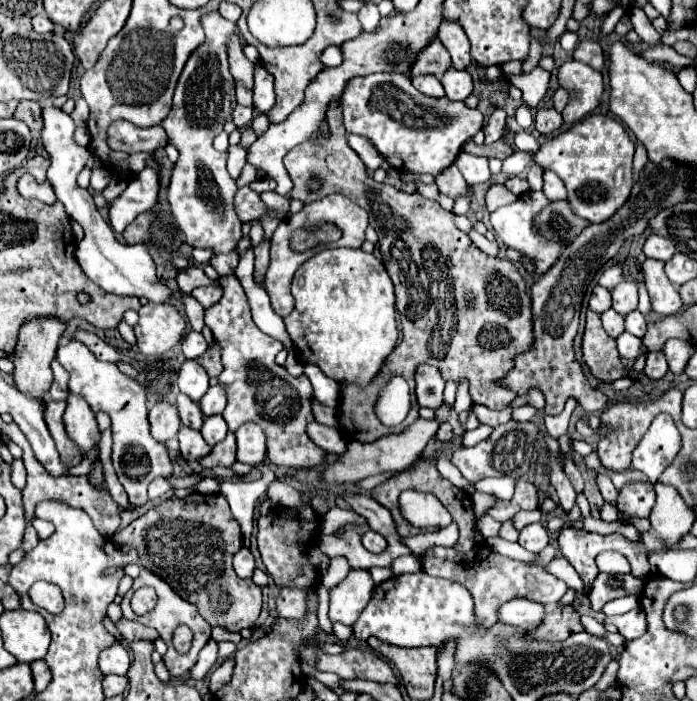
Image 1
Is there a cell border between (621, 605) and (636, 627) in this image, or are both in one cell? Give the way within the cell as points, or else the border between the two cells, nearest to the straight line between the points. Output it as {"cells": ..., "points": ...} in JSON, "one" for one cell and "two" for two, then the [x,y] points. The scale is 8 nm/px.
{"cells":"two","points":[[607,617],[614,617],[617,615],[625,614],[626,612],[629,612],[630,610],[633,610],[634,608],[640,606]]}

